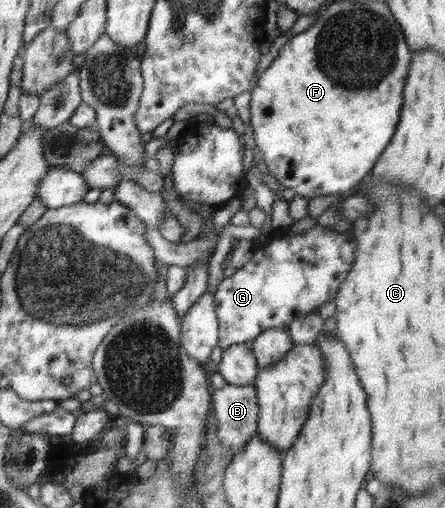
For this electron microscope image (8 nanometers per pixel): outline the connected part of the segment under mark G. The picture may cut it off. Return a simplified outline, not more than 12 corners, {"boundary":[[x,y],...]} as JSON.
{"boundary":[[286,230],[214,292],[218,346],[334,301],[356,241]]}

